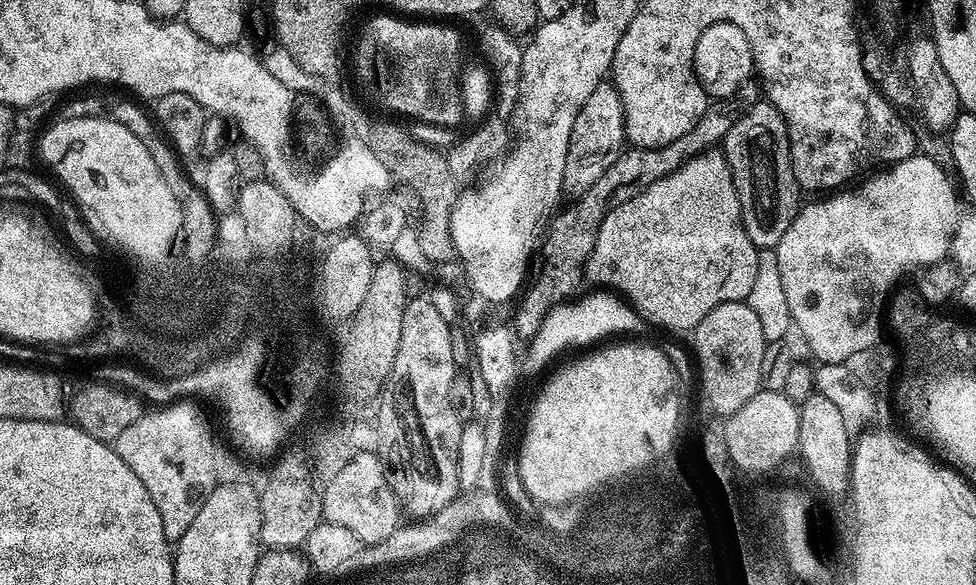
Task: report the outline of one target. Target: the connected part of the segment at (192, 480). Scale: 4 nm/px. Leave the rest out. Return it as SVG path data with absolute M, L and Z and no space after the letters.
M173 402L148 410L152 412L145 411L114 441L118 458L138 474L150 498L154 498L169 542L180 540L190 530L190 522L194 522L202 502L212 493L212 476L216 476L216 468L212 468L212 440L208 440L212 424L188 403L192 402Z

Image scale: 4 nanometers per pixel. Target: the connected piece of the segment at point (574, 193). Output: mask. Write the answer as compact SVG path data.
M601 82L586 98L582 110L578 110L578 118L574 118L574 126L570 130L570 142L566 146L566 170L562 170L564 179L563 195L575 198L586 194L610 166L619 158L626 147L624 135L624 111L620 102L620 95L611 83Z

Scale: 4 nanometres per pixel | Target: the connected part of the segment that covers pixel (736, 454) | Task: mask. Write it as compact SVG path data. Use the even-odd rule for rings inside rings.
M761 390L742 406L733 416L724 420L726 441L729 446L730 458L735 467L744 472L768 472L776 468L788 455L797 451L799 407L784 396L783 392Z

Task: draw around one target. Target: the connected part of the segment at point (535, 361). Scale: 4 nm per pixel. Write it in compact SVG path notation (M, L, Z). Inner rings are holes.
M592 290L592 293L581 295L577 300L568 300L558 304L544 317L542 326L529 339L526 355L521 355L518 370L524 377L538 375L560 352L568 348L595 345L596 340L610 334L628 334L640 332L646 328L646 322L640 313L623 297L610 290Z

